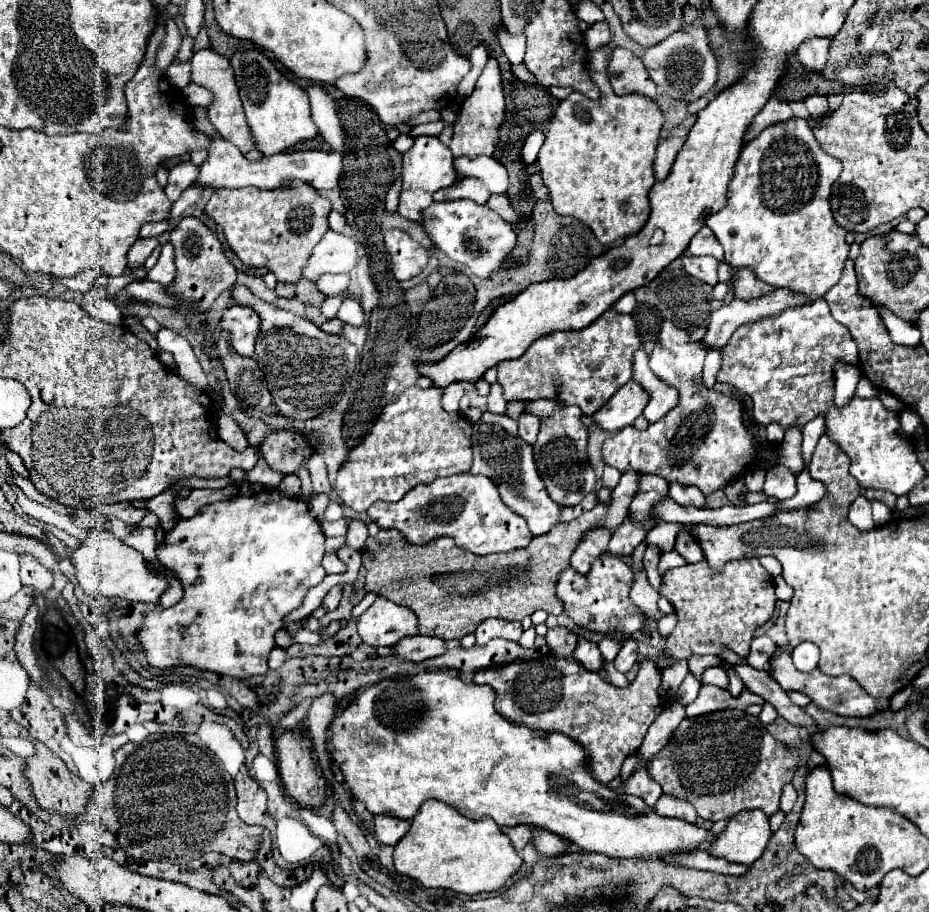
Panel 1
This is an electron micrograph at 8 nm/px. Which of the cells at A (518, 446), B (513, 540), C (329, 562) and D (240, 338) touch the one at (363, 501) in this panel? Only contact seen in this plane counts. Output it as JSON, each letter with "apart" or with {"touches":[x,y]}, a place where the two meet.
{"A":{"touches":[471,447]},"B":{"touches":[416,486]},"C":"apart","D":"apart"}

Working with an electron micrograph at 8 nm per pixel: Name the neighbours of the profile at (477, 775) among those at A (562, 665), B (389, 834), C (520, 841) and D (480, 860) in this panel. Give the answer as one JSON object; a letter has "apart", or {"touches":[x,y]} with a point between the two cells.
{"A":{"touches":[541,730]},"B":{"touches":[392,815]},"C":{"touches":[517,825]},"D":{"touches":[456,810]}}

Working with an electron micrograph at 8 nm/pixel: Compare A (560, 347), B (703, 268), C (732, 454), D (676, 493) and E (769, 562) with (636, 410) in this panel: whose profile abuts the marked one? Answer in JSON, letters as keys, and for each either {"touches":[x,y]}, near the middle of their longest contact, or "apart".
{"A":{"touches":[611,395]},"B":"apart","C":{"touches":[621,429]},"D":"apart","E":"apart"}

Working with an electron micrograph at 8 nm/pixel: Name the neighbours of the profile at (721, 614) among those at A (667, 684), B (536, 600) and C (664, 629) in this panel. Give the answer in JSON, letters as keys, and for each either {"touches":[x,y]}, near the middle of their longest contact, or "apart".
{"A":{"touches":[679,660]},"B":"apart","C":{"touches":[675,625]}}

